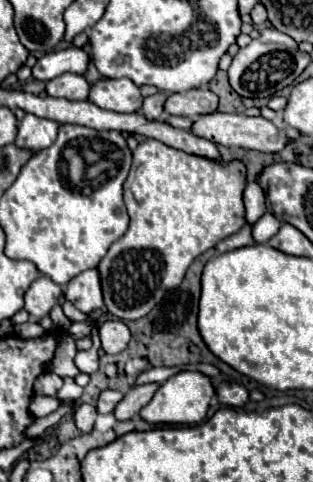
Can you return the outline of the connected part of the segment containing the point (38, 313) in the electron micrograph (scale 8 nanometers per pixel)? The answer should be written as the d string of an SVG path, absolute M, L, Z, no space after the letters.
M40 275L26 291L24 299L26 299L26 305L24 309L30 313L32 319L40 319L44 315L50 313L50 309L54 307L54 303L58 301L62 293L62 287L52 283L48 277Z

